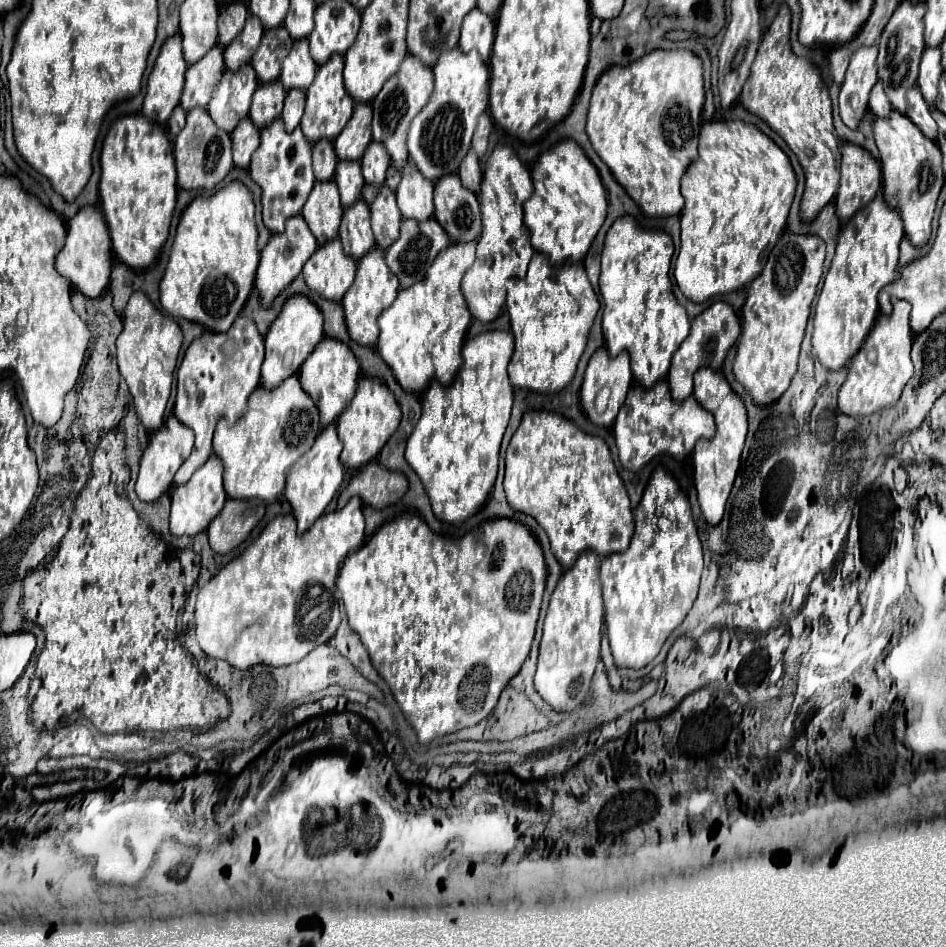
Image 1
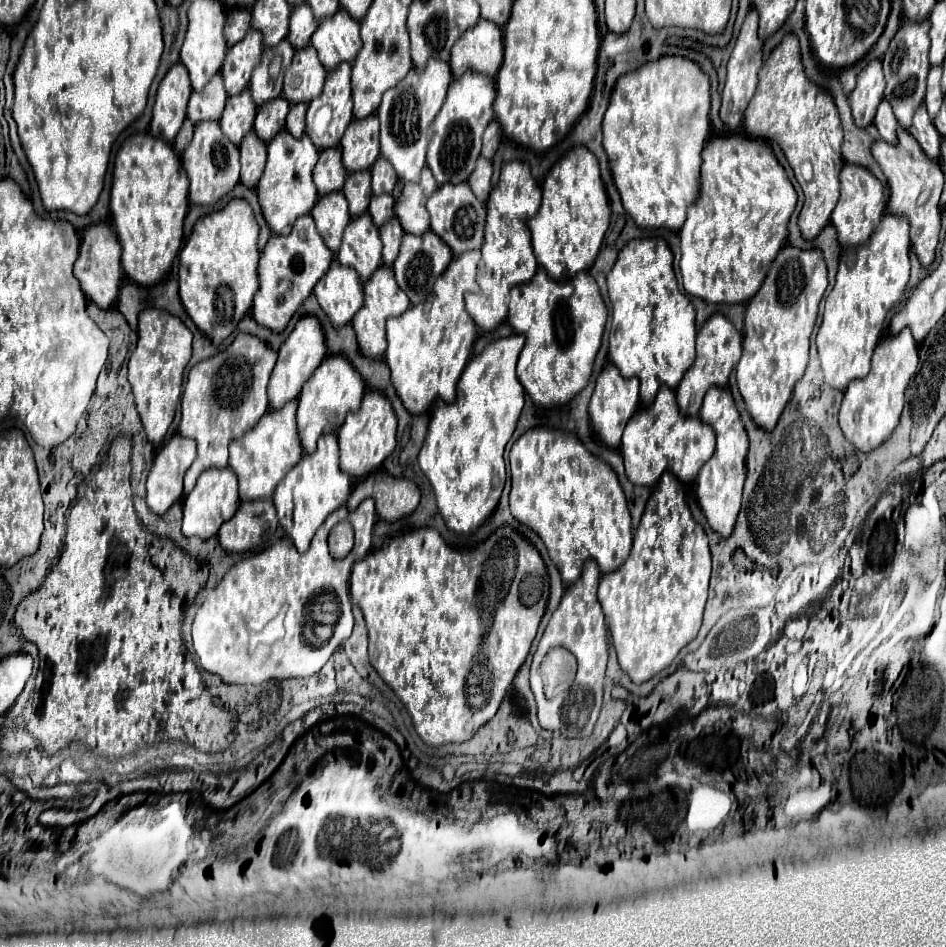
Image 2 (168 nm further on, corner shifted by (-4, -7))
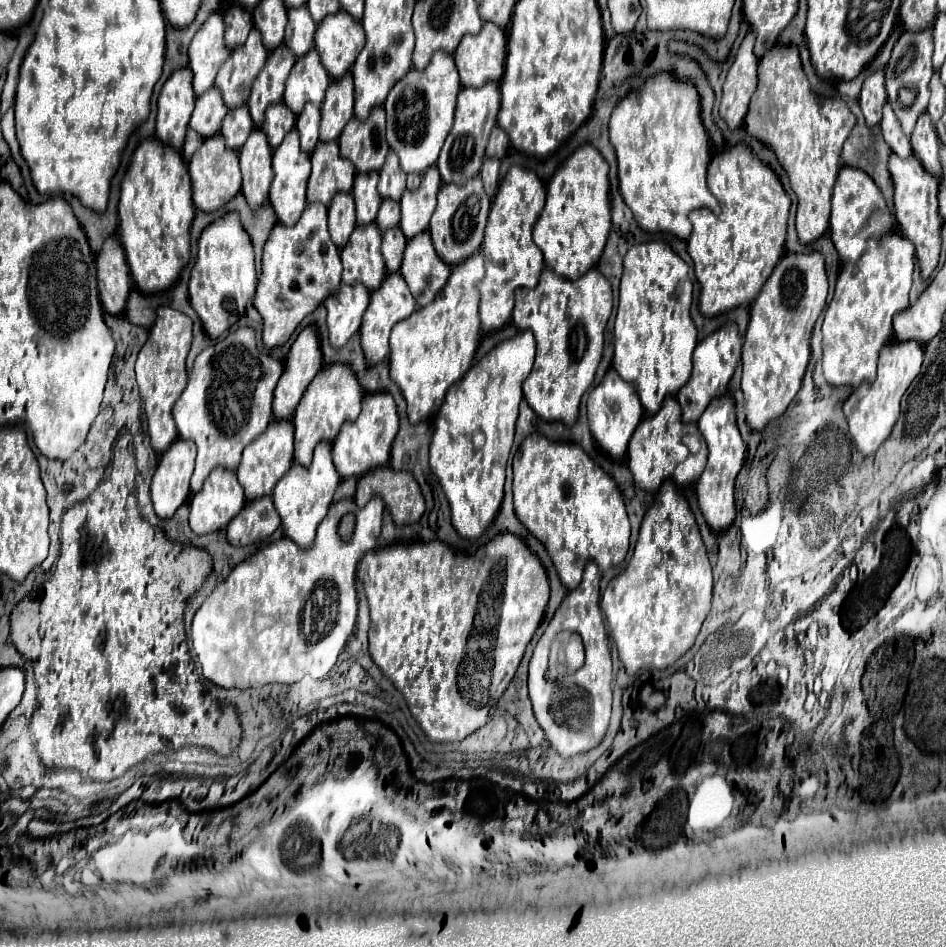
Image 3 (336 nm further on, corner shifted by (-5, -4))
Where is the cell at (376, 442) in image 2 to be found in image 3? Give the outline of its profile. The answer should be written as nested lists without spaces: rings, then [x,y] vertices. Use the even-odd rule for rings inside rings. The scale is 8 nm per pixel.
[[[387,392],[369,394],[363,400],[359,418],[355,422],[345,422],[341,426],[341,432],[333,440],[335,468],[339,470],[339,474],[343,474],[343,478],[351,478],[351,476],[363,476],[365,472],[377,466],[385,466],[389,462],[391,444],[397,432],[399,432],[399,416],[397,416],[397,406],[391,394]]]

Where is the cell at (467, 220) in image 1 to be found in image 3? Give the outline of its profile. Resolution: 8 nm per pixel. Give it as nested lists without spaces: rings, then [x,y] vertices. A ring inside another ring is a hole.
[[[479,176],[463,182],[463,184],[443,184],[437,194],[437,208],[429,224],[429,232],[435,244],[437,254],[447,262],[449,266],[455,266],[463,262],[463,258],[469,258],[471,254],[479,252],[483,242],[483,232],[487,226],[487,214],[489,214],[491,200],[487,198],[483,190],[483,182],[479,182]]]

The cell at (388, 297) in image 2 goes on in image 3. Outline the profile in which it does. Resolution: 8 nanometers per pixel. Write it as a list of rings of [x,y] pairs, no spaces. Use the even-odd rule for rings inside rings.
[[[389,272],[385,276],[383,284],[371,292],[371,302],[369,302],[369,308],[363,316],[361,328],[359,328],[361,346],[363,346],[363,352],[365,352],[365,358],[369,364],[379,364],[387,358],[387,354],[389,354],[389,332],[391,332],[393,324],[407,318],[413,310],[415,310],[415,300],[409,292],[407,282],[403,280],[403,276],[399,272]]]

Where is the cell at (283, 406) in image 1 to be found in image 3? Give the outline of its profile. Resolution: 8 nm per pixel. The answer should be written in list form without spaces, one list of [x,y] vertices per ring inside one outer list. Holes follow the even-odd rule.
[[[273,420],[271,426],[267,426],[267,430],[255,442],[251,442],[247,450],[243,450],[241,462],[237,466],[237,478],[245,490],[245,498],[255,500],[261,498],[263,494],[273,494],[275,484],[279,482],[279,478],[283,478],[283,474],[287,474],[291,464],[293,464],[293,424],[291,420]]]

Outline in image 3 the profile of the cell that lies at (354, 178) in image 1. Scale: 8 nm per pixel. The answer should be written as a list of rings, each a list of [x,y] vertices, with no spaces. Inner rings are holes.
[[[357,174],[355,184],[353,184],[353,198],[355,198],[355,208],[357,208],[357,224],[365,226],[367,222],[375,220],[375,214],[379,210],[381,196],[377,192],[379,184],[379,174]]]

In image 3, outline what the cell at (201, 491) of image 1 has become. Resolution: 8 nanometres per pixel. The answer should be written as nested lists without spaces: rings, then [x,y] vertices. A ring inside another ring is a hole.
[[[215,468],[207,476],[203,488],[189,500],[189,526],[197,536],[223,530],[243,506],[245,496],[235,472]]]

